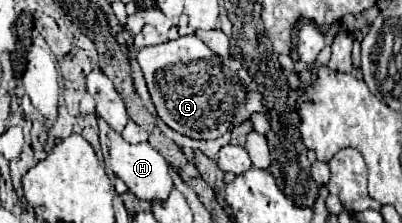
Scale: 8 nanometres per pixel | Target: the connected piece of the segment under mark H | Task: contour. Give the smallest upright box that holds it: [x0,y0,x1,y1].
[98,118,172,200]

